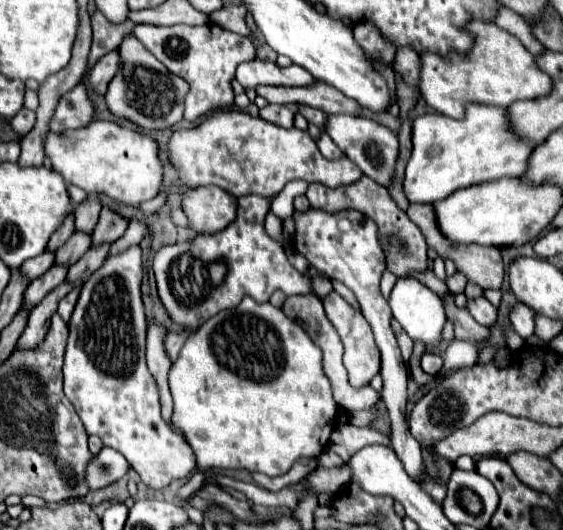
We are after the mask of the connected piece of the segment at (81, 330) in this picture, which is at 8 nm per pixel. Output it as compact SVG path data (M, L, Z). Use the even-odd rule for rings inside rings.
M133 245L107 257L83 283L69 321L69 341L63 363L65 395L89 435L99 435L107 447L119 451L139 473L143 483L149 487L165 487L175 479L187 477L197 461L183 435L175 433L161 417L157 383L145 363L147 319L141 301L141 279L141 247ZM105 281L121 285L125 297L115 299L117 295L103 291Z

